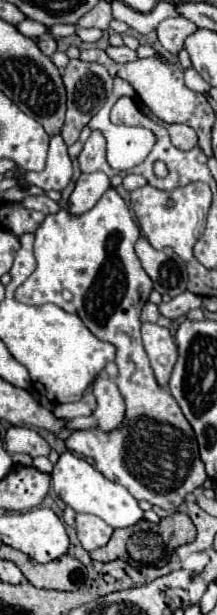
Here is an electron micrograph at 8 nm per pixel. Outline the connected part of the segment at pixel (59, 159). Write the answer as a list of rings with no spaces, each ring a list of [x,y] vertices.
[[[60,134],[50,136],[50,148],[48,148],[48,160],[46,168],[40,172],[28,172],[24,176],[30,184],[42,188],[42,190],[64,190],[68,182],[72,180],[72,160],[66,152],[66,144]]]

